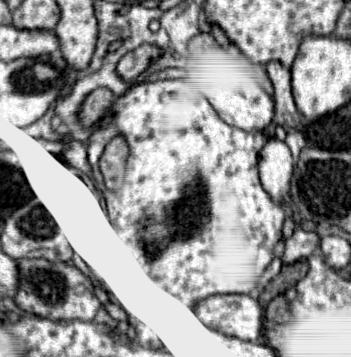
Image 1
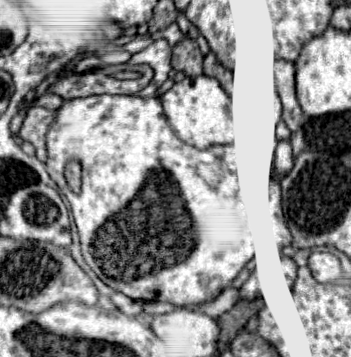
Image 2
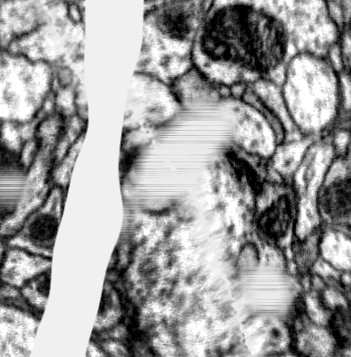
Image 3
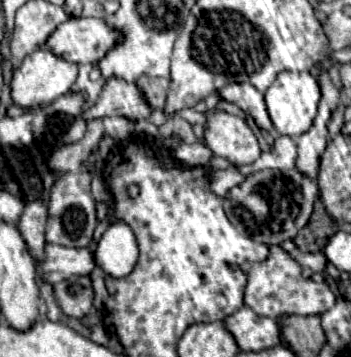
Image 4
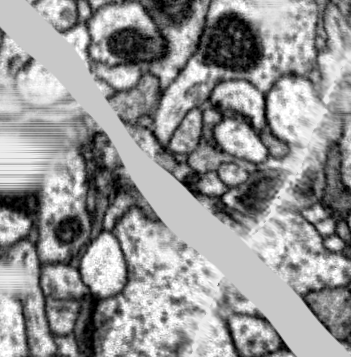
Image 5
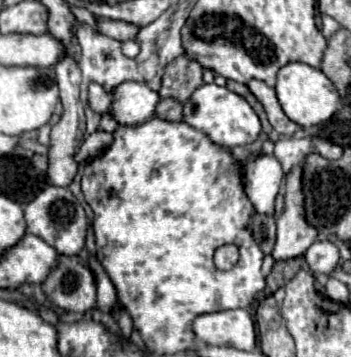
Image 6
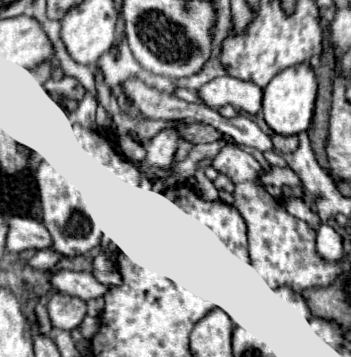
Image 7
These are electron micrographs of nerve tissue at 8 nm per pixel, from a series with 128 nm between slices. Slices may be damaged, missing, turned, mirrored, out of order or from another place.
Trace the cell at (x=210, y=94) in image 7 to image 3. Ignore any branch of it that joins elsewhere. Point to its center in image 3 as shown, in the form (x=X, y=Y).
(x=272, y=95)

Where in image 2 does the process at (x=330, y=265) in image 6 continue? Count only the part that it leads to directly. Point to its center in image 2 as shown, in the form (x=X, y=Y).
(x=325, y=266)

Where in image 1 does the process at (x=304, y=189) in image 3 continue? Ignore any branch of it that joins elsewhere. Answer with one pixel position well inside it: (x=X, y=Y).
(x=303, y=243)

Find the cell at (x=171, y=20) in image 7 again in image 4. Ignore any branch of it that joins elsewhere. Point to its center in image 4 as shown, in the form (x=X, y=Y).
(x=85, y=41)

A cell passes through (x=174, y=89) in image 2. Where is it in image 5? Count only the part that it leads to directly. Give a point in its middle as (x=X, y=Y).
(x=236, y=137)

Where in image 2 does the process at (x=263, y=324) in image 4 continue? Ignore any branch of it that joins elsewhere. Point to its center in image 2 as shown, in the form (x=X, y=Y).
(x=193, y=336)

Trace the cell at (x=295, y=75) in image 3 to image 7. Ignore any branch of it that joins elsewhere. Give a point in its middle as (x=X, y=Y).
(x=288, y=102)

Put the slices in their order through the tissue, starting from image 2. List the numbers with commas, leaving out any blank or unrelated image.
2, 1, 6, 3, 4, 5, 7

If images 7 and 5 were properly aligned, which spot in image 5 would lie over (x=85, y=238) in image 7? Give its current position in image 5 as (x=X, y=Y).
(x=83, y=234)

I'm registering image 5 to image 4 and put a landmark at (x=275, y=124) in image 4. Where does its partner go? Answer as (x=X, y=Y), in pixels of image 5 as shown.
(x=279, y=124)

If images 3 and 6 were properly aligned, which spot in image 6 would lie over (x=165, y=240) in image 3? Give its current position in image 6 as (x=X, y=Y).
(x=125, y=227)

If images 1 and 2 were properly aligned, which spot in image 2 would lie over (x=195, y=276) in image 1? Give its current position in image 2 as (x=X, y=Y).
(x=169, y=292)

